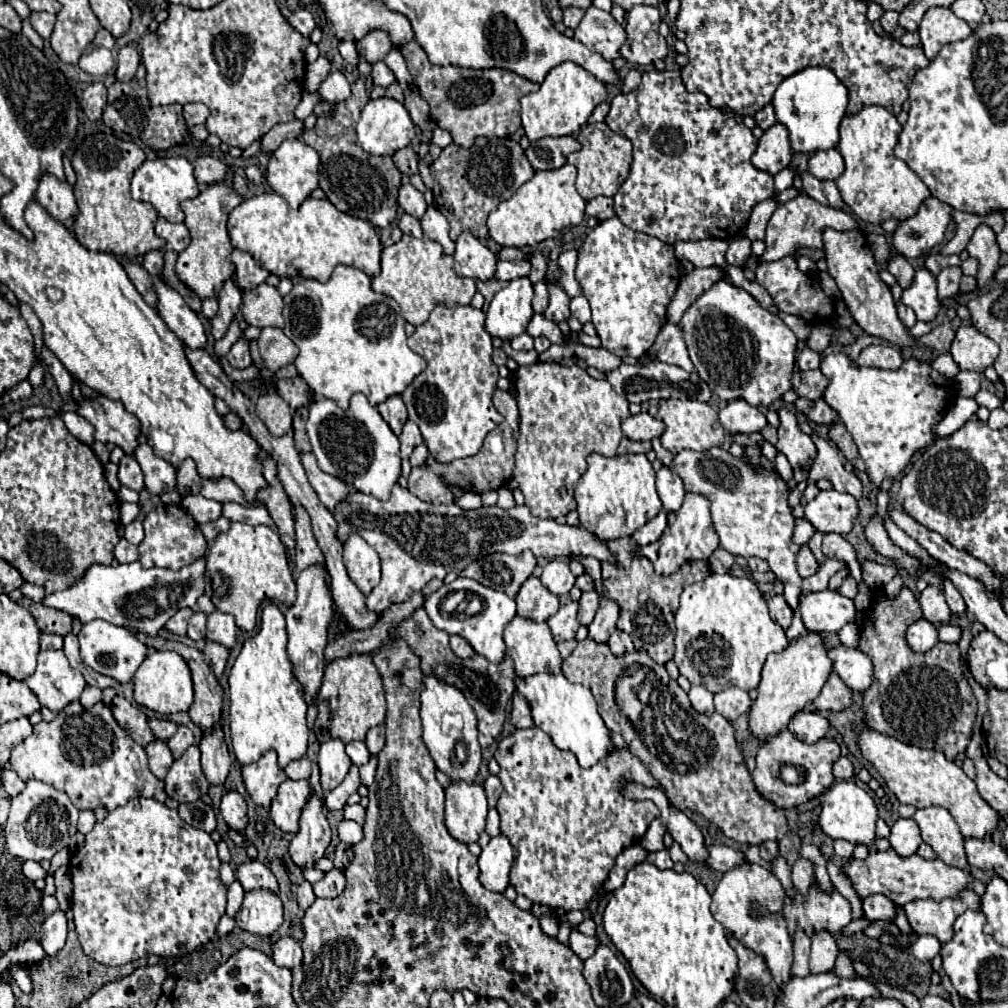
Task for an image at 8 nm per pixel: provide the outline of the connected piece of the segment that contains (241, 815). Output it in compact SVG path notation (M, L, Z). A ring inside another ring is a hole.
M227 791L221 799L221 815L229 827L243 831L247 825L247 805L237 791Z

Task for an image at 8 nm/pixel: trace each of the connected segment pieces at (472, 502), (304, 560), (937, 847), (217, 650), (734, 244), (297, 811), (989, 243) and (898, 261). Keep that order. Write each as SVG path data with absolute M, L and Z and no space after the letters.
M467 491L465 495L461 495L461 497L457 499L457 505L459 505L461 509L479 509L479 507L483 505L483 501L481 501L481 495L479 495L479 493Z
M293 507L295 515L295 571L303 571L311 565L325 567L323 553L311 531L311 519L303 507Z
M927 807L915 813L915 823L921 829L921 837L927 845L933 847L937 857L949 867L969 869L965 857L965 837L961 835L955 819L943 807Z
M207 641L203 655L205 655L207 665L209 665L209 667L211 667L211 671L215 673L215 677L217 677L217 679L221 679L221 675L223 675L225 667L227 667L229 649L227 649L227 647L223 647L223 645L219 645L219 643Z
M739 235L729 243L725 259L729 265L745 267L745 261L751 257L751 241L747 235Z
M287 779L281 783L277 797L271 803L269 817L283 833L297 833L299 831L299 817L307 799L311 797L309 781L291 781Z
M979 225L973 233L973 237L969 239L967 251L971 257L977 257L977 261L979 261L977 281L979 281L979 287L983 287L989 279L993 279L995 269L999 267L997 263L1001 256L993 229L987 225Z
M901 255L893 257L889 263L887 263L887 271L897 279L897 283L901 285L901 289L907 289L911 283L913 283L913 275L915 275L915 269L909 265L909 261Z

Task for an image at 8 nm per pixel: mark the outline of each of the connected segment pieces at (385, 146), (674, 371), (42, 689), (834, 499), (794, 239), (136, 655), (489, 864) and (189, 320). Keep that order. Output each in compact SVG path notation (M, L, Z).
M389 97L369 101L357 123L359 145L371 155L393 155L415 137L415 125L407 109Z
M651 361L647 365L621 363L617 369L613 369L607 375L607 381L629 403L659 401L659 399L697 399L697 401L707 403L711 399L711 391L707 387L707 383L697 375L697 371L687 373L681 367L675 367L675 365L669 365L669 363L659 363L659 361Z
M41 651L37 669L25 679L27 687L39 697L43 707L61 711L71 701L79 699L85 689L85 679L79 669L73 669L63 651Z
M835 489L819 491L805 507L805 519L821 533L847 535L859 517L859 507L855 497L849 493L839 493Z
M799 195L799 197L795 197L787 203L781 203L773 211L773 215L767 223L767 237L765 237L767 249L757 259L763 261L763 263L765 261L779 261L787 255L793 255L799 247L823 249L823 229L825 227L831 227L831 229L837 229L837 231L847 231L847 229L859 227L859 223L847 211L825 207L825 205L817 203L815 199L811 199L807 195Z
M93 619L91 623L83 623L79 631L79 651L85 665L95 669L101 675L109 675L119 683L127 683L133 679L137 667L143 663L147 655L147 645L143 645L129 629L115 627L103 619Z
M505 835L491 837L489 845L479 855L481 883L489 891L503 893L509 887L509 871L515 861L515 849Z
M153 277L153 285L159 297L159 315L167 323L167 327L191 349L205 349L207 335L203 323L199 321L197 313L187 307L183 297L167 287L161 277Z

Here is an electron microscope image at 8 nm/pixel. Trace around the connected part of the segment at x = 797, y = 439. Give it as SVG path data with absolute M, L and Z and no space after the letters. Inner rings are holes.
M779 409L779 419L781 419L781 427L779 427L777 449L789 459L793 469L811 469L817 457L815 443L811 441L809 435L799 431L793 411Z

